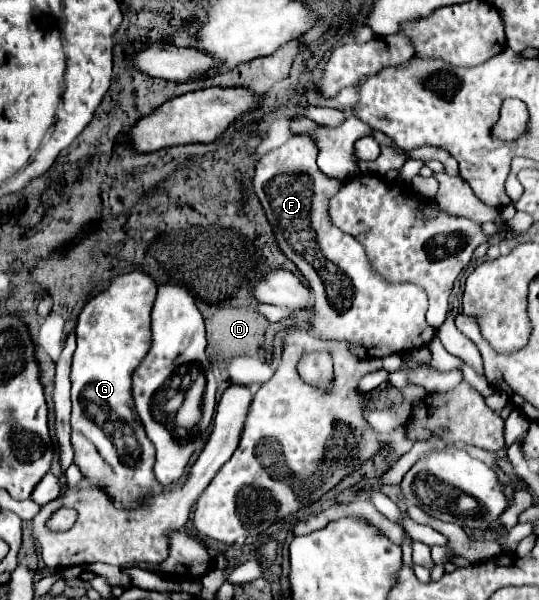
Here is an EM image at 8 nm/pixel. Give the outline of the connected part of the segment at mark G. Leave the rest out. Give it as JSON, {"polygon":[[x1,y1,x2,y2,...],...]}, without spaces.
{"polygon":[[133,270,131,274,119,274,113,278,109,288,93,296,81,310,77,320,77,350,73,354,71,364,71,400,73,400,73,416,71,416,71,444,75,448,75,464,87,478,101,478,99,486,103,486,109,496,115,500,115,506,135,506,147,492,161,492,161,484,155,480,153,462,155,448,145,436,145,430,133,410,131,398,131,374,145,358,151,342,149,332,149,314,155,300,157,284,143,270]]}

